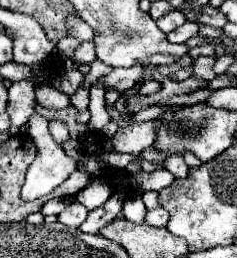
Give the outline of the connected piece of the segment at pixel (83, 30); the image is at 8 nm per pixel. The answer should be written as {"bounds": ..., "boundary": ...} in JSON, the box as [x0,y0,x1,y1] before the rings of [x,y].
{"bounds":[69,16,95,40],"boundary":[[[71,16],[69,18],[69,36],[75,36],[77,40],[93,40],[95,32],[91,30],[91,26],[87,26],[87,22],[83,22],[83,18]]]}

